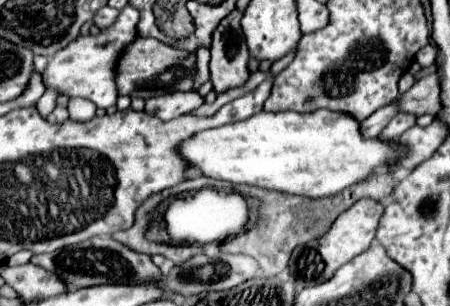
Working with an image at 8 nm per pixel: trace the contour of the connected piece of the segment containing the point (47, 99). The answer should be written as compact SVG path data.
M46 89L46 93L38 99L38 103L36 103L36 109L38 109L38 113L42 115L42 117L46 117L54 107L56 107L56 99L58 97L62 97L62 93L56 93L54 89Z

